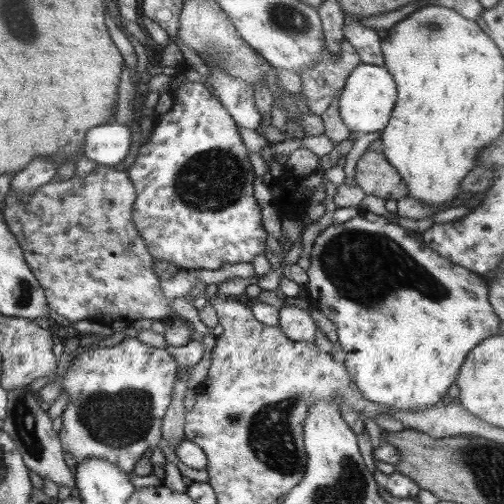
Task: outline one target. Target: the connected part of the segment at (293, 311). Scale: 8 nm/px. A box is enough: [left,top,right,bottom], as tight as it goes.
[278,303,316,342]

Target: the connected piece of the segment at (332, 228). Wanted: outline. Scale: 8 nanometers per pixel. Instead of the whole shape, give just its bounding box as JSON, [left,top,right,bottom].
[304,211,500,410]

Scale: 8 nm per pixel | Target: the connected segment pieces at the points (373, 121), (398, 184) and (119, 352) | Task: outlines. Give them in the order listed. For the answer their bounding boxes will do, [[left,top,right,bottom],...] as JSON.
[[338,63,396,135],[355,151,407,200],[58,337,178,473]]

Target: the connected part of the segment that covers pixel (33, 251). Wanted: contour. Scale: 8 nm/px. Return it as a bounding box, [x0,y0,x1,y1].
[3,165,197,340]

